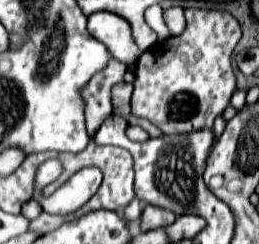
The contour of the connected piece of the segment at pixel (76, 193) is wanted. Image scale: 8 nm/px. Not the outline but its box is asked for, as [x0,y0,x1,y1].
[36,167,103,213]

